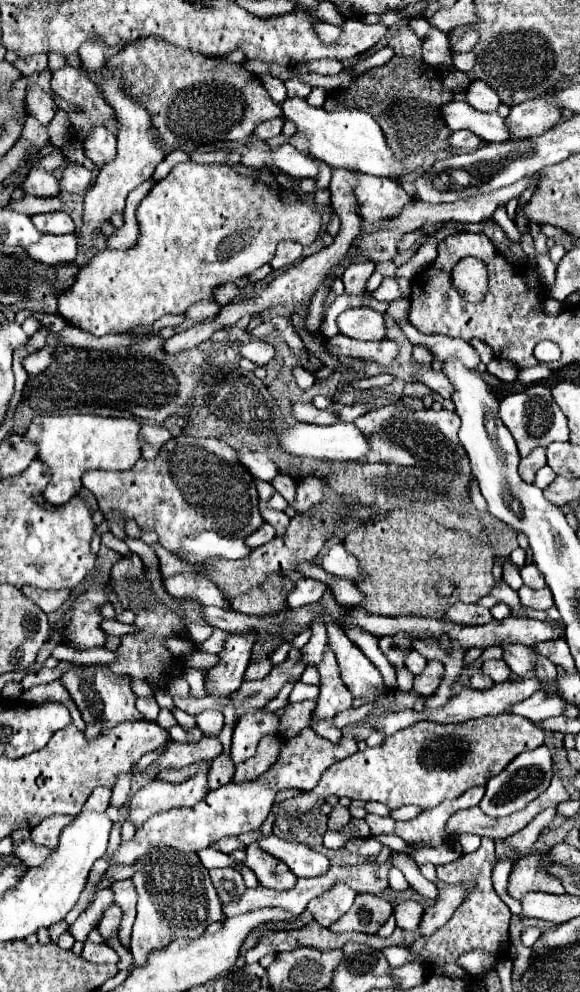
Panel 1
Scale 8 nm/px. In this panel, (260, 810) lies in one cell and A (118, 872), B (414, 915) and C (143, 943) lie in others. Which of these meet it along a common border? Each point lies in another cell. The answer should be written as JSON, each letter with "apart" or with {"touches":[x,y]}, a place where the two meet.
{"A":{"touches":[122,864]},"B":"apart","C":{"touches":[166,847]}}

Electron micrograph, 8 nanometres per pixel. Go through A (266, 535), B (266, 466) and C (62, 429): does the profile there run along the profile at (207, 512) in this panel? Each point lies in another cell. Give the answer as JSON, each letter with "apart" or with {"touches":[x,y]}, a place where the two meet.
{"A":{"touches":[255,530]},"B":{"touches":[245,466]},"C":{"touches":[107,470]}}

